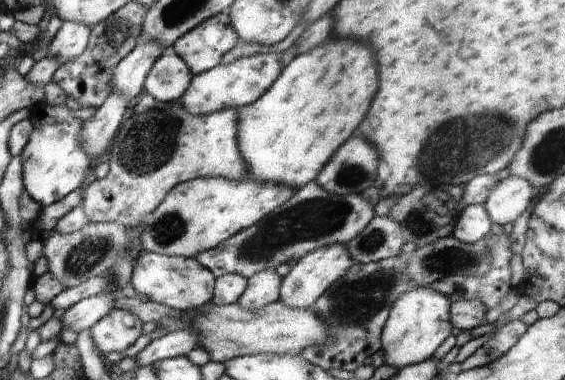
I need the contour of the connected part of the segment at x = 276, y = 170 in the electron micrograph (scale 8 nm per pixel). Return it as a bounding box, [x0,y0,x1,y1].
[238,37,379,189]

